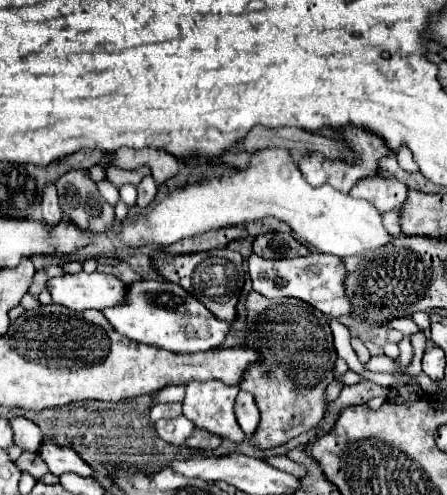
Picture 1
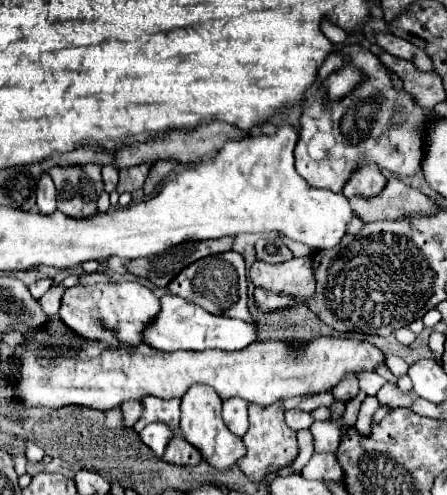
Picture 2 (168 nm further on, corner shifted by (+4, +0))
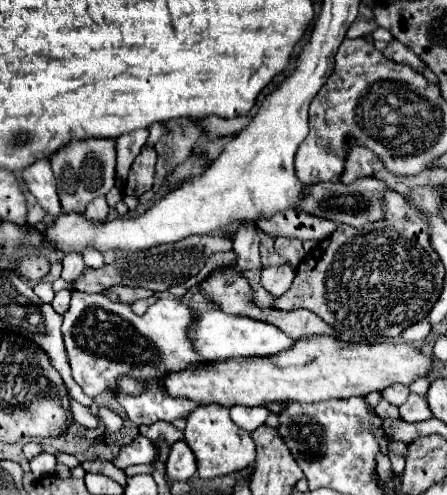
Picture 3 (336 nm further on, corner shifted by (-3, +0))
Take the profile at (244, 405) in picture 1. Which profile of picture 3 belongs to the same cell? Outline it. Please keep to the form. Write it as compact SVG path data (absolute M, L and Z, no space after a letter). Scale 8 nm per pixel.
M232 406L230 408L230 416L232 420L248 430L248 432L254 432L258 426L264 424L264 420L268 418L268 410L264 406L256 406L256 408L246 408L246 406Z

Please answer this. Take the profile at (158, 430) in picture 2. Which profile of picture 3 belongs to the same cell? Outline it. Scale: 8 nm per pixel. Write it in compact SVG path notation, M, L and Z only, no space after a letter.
M138 434L130 444L122 446L122 450L114 456L112 464L120 470L126 470L128 466L134 464L150 464L156 460L156 456L158 456L158 448L154 446L154 442Z

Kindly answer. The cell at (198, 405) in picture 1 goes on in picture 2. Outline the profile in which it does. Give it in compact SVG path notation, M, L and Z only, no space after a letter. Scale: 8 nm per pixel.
M195 384L193 388L189 388L189 392L183 394L179 430L183 438L189 440L195 448L199 448L205 460L213 464L217 470L225 470L233 466L245 454L245 446L241 438L235 436L221 418L221 398L217 396L217 392L213 392L213 388L207 388L205 384Z

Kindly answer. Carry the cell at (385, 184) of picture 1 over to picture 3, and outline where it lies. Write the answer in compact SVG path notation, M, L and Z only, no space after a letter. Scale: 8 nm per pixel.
M352 146L348 150L346 156L346 164L344 164L344 172L342 172L342 182L344 184L352 184L354 180L362 178L362 176L372 176L376 170L382 170L384 164L374 156L372 150L368 148L360 148L360 146Z

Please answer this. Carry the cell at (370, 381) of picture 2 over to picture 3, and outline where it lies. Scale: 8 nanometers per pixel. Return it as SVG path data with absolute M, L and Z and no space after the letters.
M382 398L380 404L376 406L376 414L382 416L382 418L400 418L400 414L398 414L398 406L386 402L384 398Z

